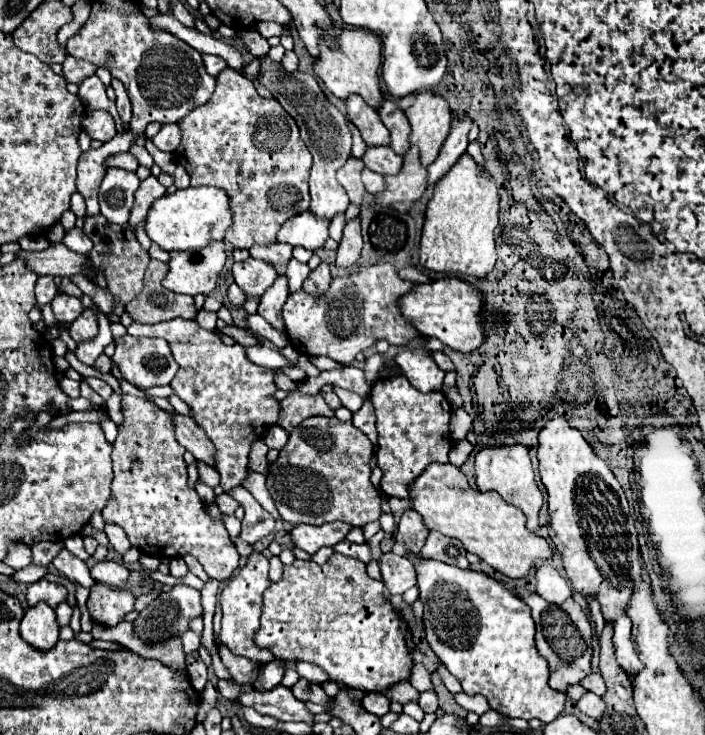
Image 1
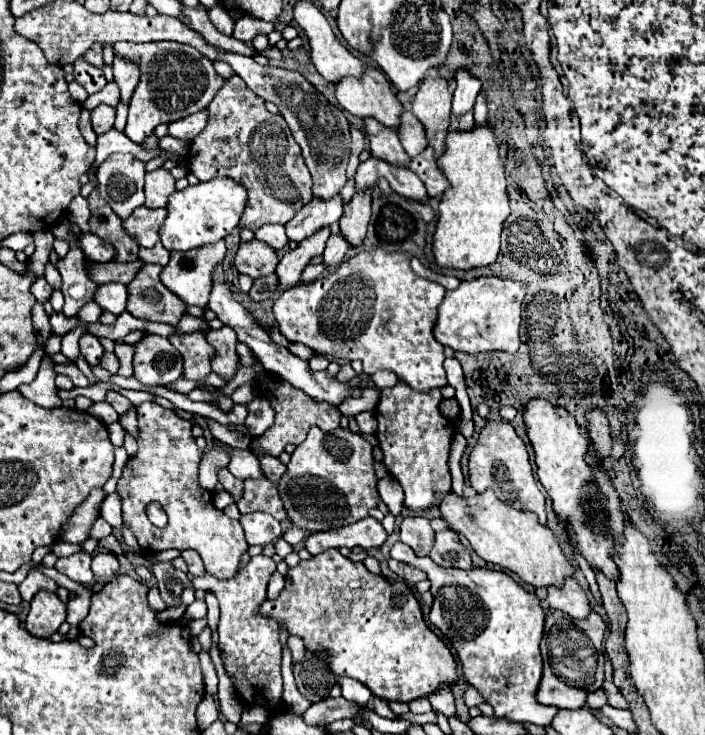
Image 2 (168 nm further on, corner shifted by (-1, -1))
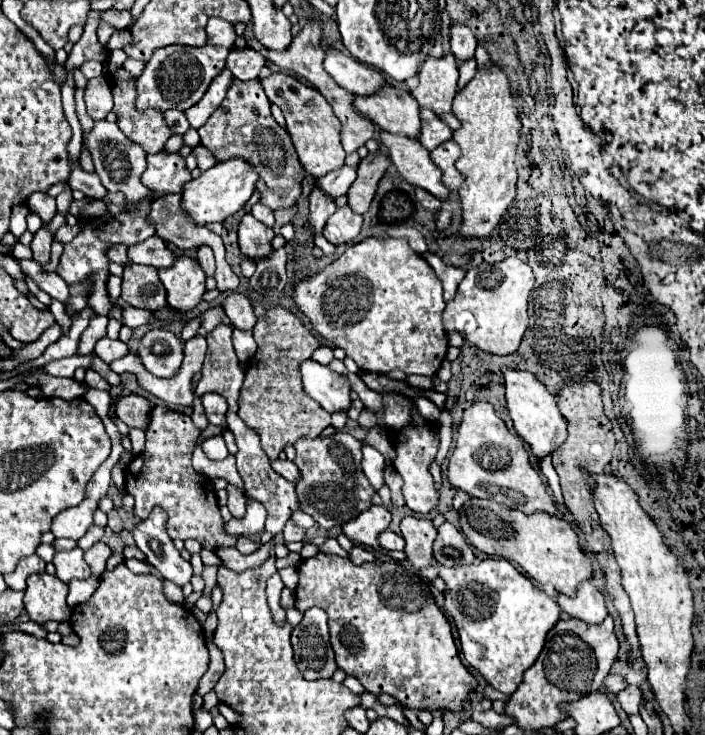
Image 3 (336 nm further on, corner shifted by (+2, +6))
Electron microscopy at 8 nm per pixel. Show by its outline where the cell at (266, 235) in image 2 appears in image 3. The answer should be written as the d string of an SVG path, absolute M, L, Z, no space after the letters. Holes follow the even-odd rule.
M254 204L252 206L252 216L256 218L256 220L260 220L262 224L266 224L266 226L274 226L274 214L272 214L272 210L270 208L266 208L266 206L262 206L262 204Z

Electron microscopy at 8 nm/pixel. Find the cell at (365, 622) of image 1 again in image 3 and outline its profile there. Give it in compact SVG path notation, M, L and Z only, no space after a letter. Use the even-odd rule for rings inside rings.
M318 552L316 556L302 560L298 566L300 582L296 586L296 604L298 612L306 612L316 606L330 614L330 644L336 654L336 664L348 676L358 678L368 692L372 694L390 694L398 704L408 708L426 708L426 710L458 710L462 700L476 686L476 678L460 662L458 650L450 632L450 624L442 610L434 604L428 582L418 574L408 572L396 562L374 562L356 566L350 558L340 558L336 554Z

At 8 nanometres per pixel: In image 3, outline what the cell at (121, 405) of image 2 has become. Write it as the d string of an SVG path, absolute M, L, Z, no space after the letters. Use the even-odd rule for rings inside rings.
M128 394L128 396L118 396L116 398L116 416L132 426L132 428L146 428L146 412L150 412L152 404L138 394Z

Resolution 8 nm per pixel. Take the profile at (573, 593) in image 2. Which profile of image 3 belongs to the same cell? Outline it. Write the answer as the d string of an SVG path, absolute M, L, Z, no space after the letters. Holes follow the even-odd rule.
M588 580L578 584L574 598L564 596L564 594L558 594L556 596L556 602L562 608L562 612L570 614L572 618L584 620L588 624L598 624L608 614L602 592L598 588L594 588Z

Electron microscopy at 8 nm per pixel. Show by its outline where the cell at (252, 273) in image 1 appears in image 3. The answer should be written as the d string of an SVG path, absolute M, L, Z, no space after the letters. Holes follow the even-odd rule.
M244 214L240 226L238 226L238 246L242 256L256 260L256 258L268 258L272 248L274 230L266 228L262 222L254 220L252 214Z

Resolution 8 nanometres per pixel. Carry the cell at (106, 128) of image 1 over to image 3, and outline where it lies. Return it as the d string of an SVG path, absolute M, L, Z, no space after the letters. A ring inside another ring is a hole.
M104 76L88 80L86 92L84 92L86 108L92 120L104 120L112 110L112 92L110 84Z

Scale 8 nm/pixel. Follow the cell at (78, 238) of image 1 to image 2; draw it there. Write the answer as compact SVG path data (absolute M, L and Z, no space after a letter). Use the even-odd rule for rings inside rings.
M87 233L87 235L79 235L79 241L81 241L81 249L83 253L95 261L95 263L107 263L107 261L113 261L113 255L117 255L113 251L113 245L111 243L105 243L105 239L101 241L97 235L93 233Z

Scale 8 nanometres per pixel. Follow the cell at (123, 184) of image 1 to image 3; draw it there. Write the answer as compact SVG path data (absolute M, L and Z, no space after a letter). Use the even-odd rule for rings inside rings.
M106 120L94 122L94 128L86 136L86 142L88 142L88 148L92 152L96 174L100 176L100 180L106 186L108 192L120 192L120 194L124 194L126 204L140 202L140 200L144 200L146 196L152 194L140 182L140 176L146 170L146 152L142 150L142 146L134 144L132 140L128 140L124 136L124 132L116 124L110 124Z

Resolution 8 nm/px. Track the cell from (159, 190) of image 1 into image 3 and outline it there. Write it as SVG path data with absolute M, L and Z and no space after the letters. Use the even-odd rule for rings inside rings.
M154 154L148 156L148 168L142 174L142 184L152 190L154 194L170 194L170 192L180 192L182 186L192 180L184 158L178 154Z

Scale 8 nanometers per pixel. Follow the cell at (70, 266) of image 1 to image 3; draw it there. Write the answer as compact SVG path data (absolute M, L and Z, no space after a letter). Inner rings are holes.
M152 236L140 244L128 246L128 262L130 264L148 264L154 268L168 268L174 264L176 254L168 250L162 242L162 238Z

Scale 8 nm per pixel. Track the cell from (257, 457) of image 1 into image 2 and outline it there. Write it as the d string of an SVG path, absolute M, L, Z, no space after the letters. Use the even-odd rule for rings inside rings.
M261 457L259 463L261 463L263 475L269 475L271 481L279 481L281 475L285 473L285 465L277 457Z

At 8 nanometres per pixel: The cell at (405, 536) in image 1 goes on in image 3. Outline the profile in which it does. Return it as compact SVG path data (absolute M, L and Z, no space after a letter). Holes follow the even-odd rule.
M406 516L400 522L400 531L406 541L405 561L415 571L428 568L432 560L432 542L436 539L436 528L432 526L432 520Z

